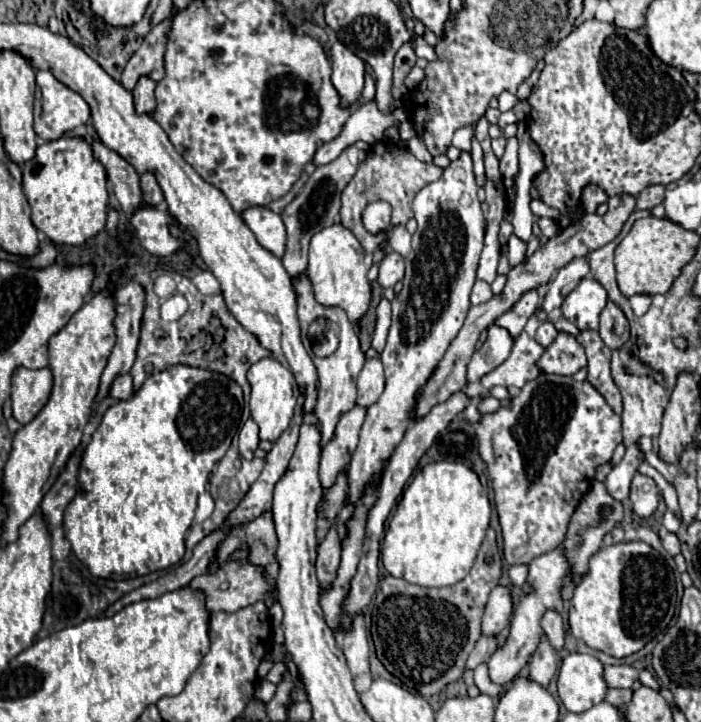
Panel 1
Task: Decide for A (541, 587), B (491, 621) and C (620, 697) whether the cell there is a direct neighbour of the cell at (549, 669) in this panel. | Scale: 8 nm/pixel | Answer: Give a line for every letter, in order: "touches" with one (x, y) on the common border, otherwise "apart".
A: touches (534, 652)
B: apart
C: apart

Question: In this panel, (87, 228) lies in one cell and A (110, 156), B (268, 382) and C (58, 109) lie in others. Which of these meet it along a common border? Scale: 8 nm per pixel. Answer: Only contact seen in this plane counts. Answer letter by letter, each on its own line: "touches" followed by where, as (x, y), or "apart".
A: touches (102, 165)
B: apart
C: touches (59, 137)

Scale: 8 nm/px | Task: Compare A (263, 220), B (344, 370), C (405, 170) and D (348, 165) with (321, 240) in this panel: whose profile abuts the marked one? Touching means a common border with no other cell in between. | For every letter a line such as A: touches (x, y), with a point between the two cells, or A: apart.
A: apart
B: touches (343, 310)
C: touches (357, 240)
D: touches (310, 242)

